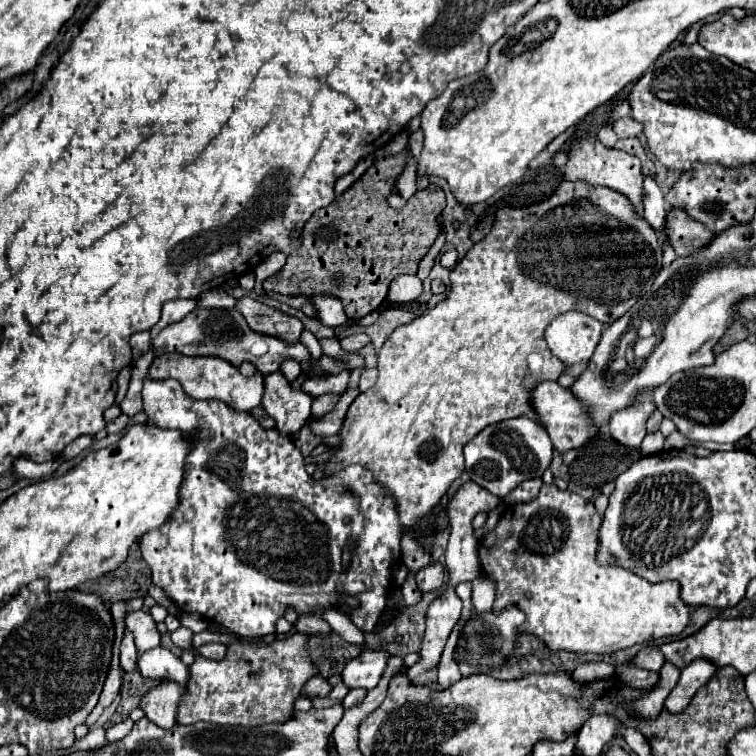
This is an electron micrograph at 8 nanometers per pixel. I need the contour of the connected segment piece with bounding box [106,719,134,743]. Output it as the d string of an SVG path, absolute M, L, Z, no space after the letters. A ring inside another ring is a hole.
M126 719L126 721L122 721L122 723L112 725L112 727L106 731L106 739L114 743L114 741L118 741L118 739L126 737L126 735L132 731L132 725L134 725L134 721L132 721L132 719Z

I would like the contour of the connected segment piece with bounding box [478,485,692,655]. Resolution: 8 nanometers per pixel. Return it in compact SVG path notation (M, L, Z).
M542 485L538 497L530 503L506 507L496 529L478 543L482 573L496 581L494 611L500 611L510 601L516 603L526 613L522 633L538 635L556 651L610 655L638 643L680 635L692 619L692 609L682 601L678 581L648 583L620 565L600 565L596 559L600 527L602 515L592 501L560 491L556 485Z

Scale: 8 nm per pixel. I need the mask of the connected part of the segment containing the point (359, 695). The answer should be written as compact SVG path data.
M352 689L352 691L346 695L346 699L342 701L342 705L344 705L346 709L350 709L350 707L358 705L364 697L366 697L366 691L364 691L364 689Z

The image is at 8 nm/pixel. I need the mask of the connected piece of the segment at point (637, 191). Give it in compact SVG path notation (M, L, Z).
M588 135L584 139L578 139L572 145L572 153L568 159L568 165L564 169L564 177L568 181L584 181L590 185L602 185L608 189L614 189L622 195L626 195L634 207L636 215L642 215L642 191L644 191L644 173L642 173L642 161L630 153L608 149L604 147L596 137Z

